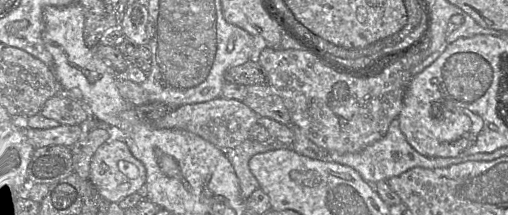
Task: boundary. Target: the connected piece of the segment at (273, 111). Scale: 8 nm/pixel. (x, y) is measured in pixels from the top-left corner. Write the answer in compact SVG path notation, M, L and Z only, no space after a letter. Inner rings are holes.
M268 84L247 86L243 103L260 117L269 118L287 126L292 123L282 98Z

